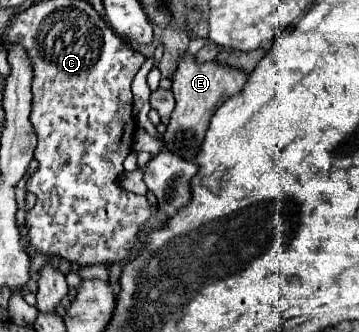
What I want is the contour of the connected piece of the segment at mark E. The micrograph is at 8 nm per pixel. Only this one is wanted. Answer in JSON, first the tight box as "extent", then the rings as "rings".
{"extent":[163,56,247,160],"rings":[[[181,56],[177,60],[177,70],[173,76],[173,94],[175,94],[175,110],[171,114],[171,120],[167,124],[167,130],[163,134],[165,148],[173,154],[179,154],[181,158],[195,160],[199,146],[205,138],[205,132],[209,128],[209,120],[215,114],[217,106],[223,104],[229,96],[235,96],[243,90],[243,84],[247,82],[247,74],[233,66],[223,66],[217,60],[199,62],[195,56]]]}

